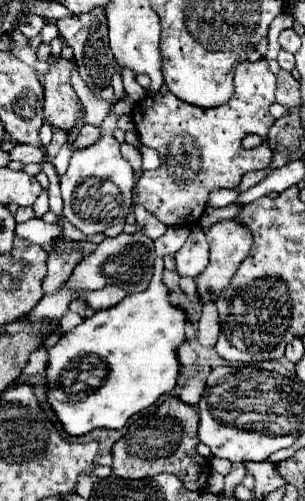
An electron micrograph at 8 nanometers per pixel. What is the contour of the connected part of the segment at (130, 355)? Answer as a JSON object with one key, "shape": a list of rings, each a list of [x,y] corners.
{"shape":[[[155,269],[147,291],[127,295],[113,309],[95,311],[49,347],[47,399],[69,435],[97,427],[121,429],[131,415],[175,389],[181,369],[177,347],[183,343],[187,313],[171,303],[161,277],[163,271]]]}

